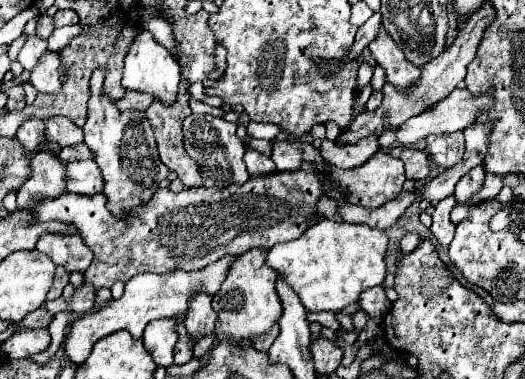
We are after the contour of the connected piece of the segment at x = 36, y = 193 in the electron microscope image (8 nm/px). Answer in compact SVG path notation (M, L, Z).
M38 152L30 160L30 178L18 188L18 208L30 208L34 198L56 198L66 186L66 166L50 152Z

